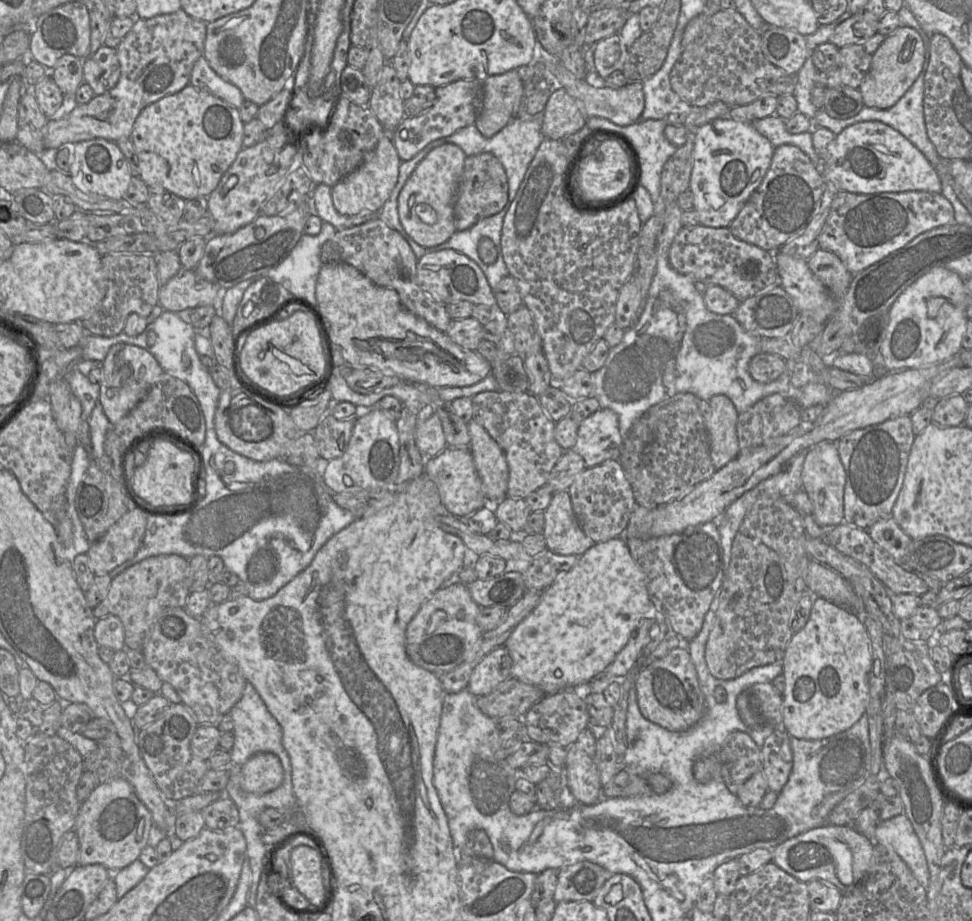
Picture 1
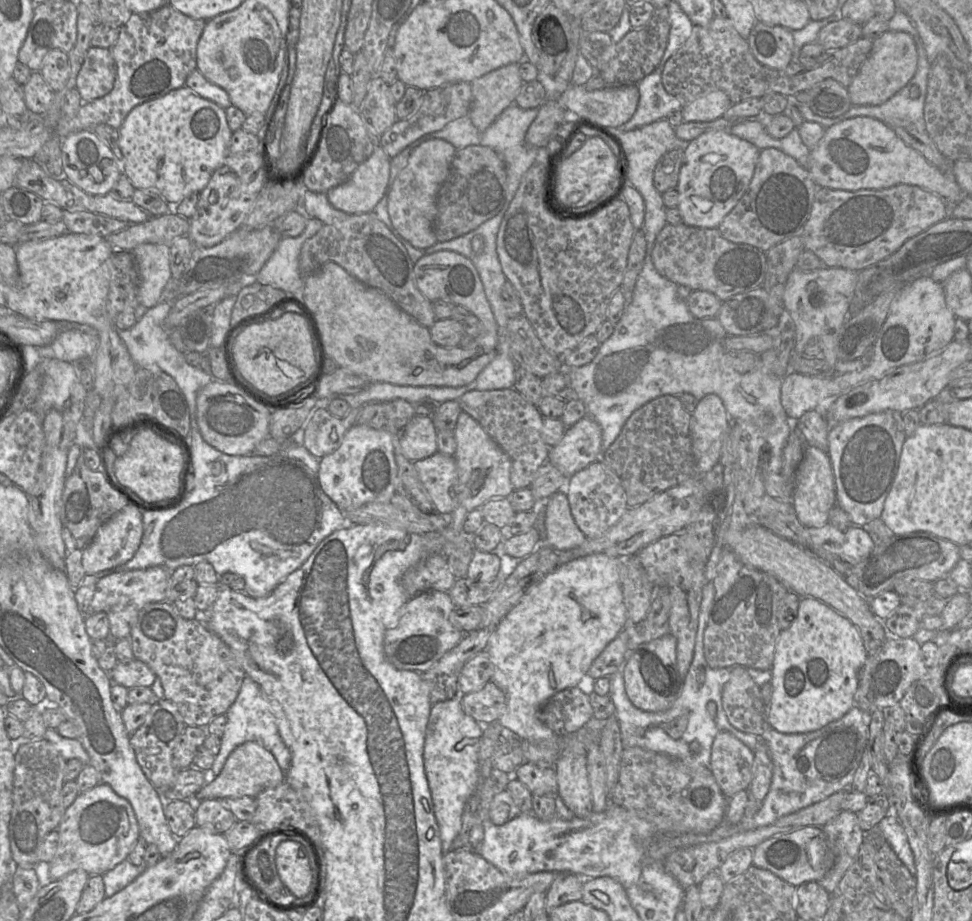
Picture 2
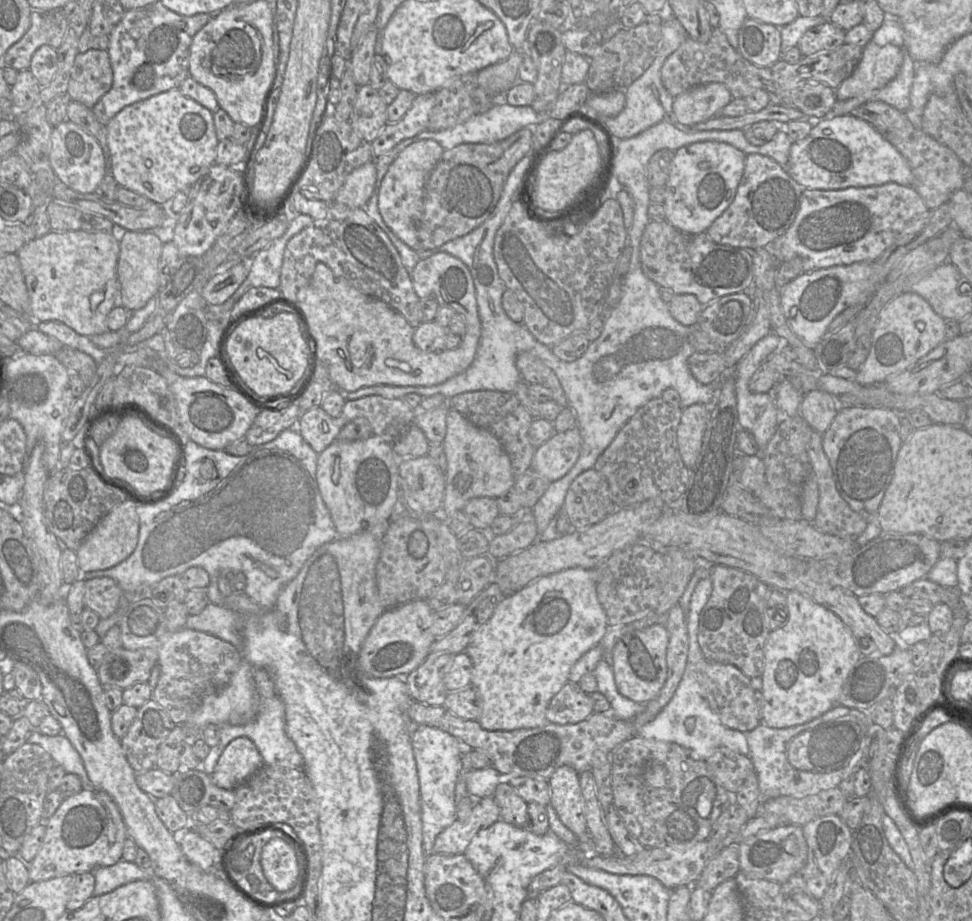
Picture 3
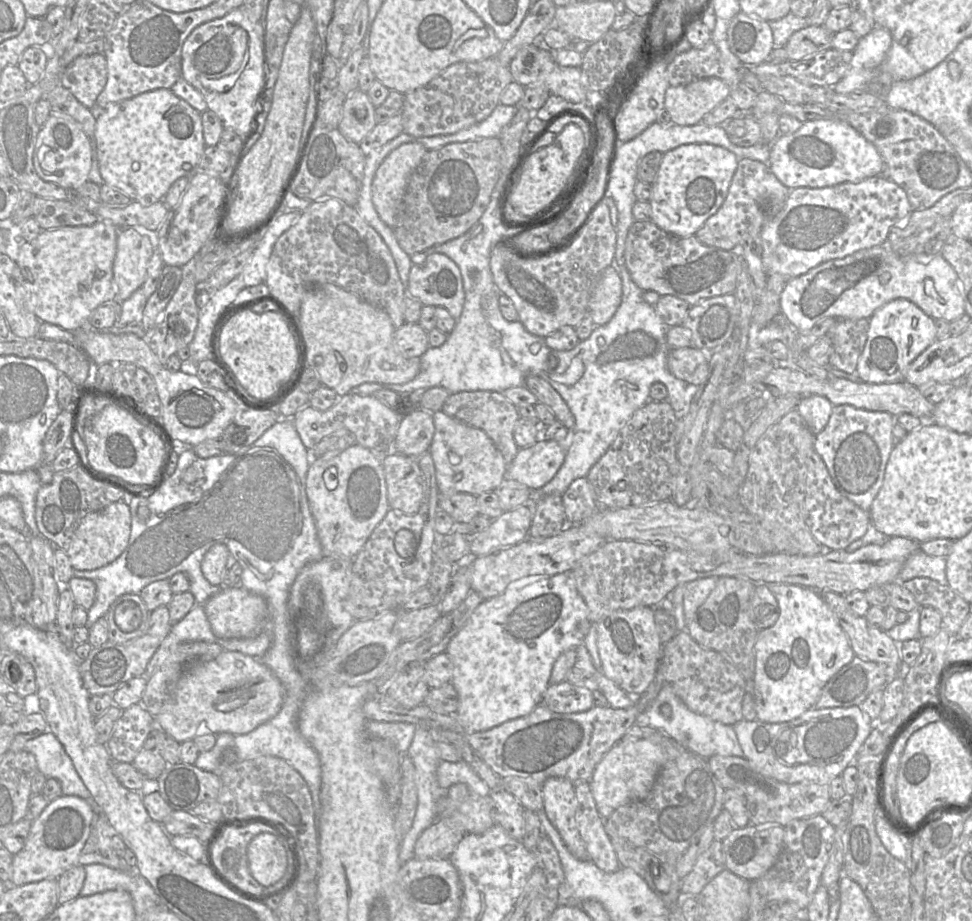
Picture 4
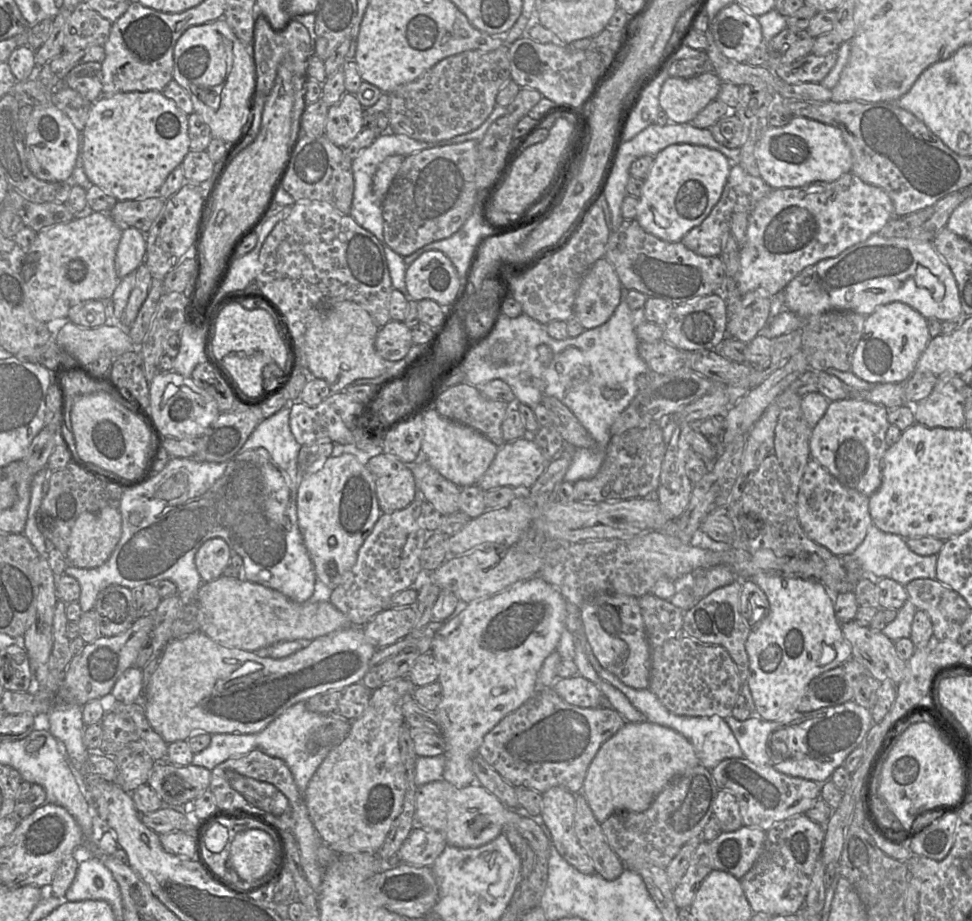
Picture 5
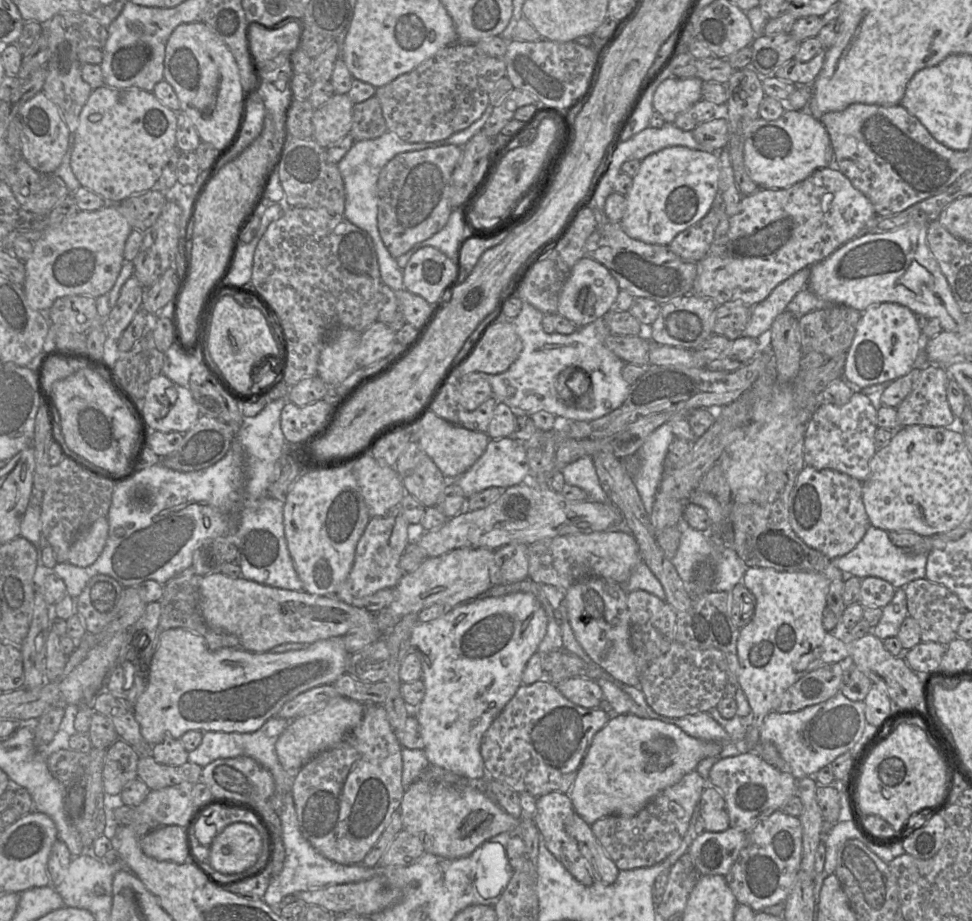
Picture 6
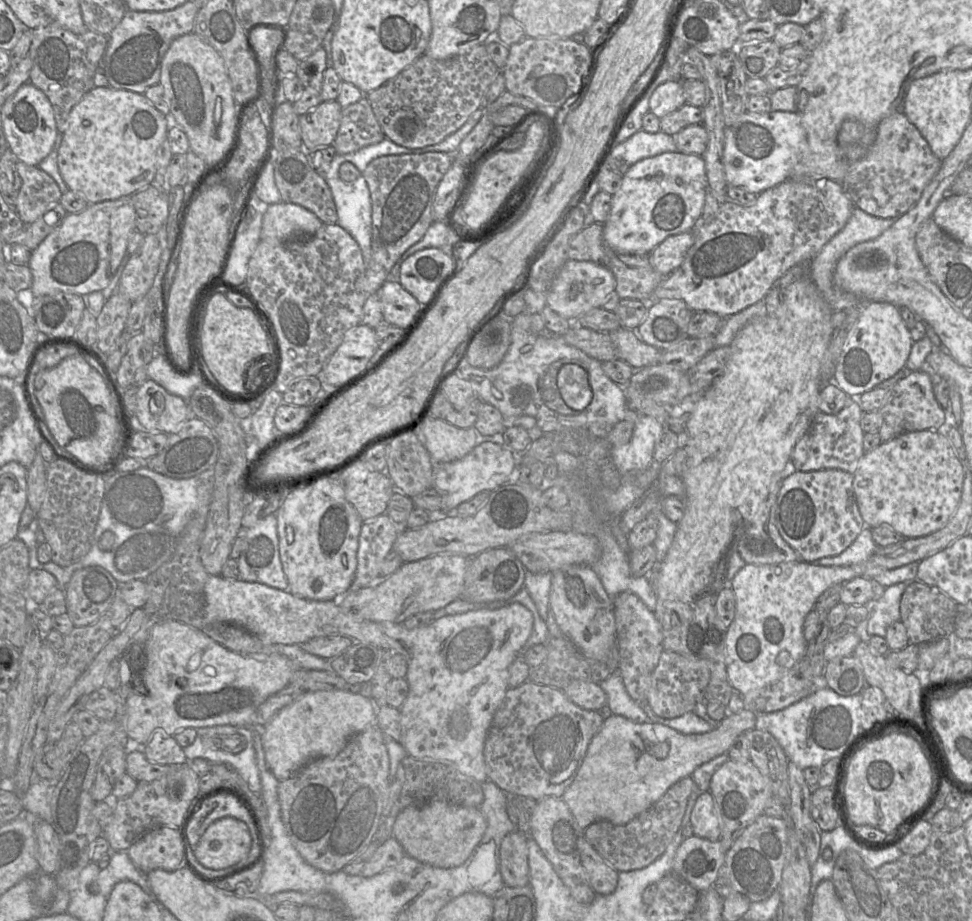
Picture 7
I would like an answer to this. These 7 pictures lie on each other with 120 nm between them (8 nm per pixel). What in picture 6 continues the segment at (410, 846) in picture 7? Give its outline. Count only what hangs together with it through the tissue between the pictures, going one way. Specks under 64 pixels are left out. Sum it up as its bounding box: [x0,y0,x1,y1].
[399,779,520,859]

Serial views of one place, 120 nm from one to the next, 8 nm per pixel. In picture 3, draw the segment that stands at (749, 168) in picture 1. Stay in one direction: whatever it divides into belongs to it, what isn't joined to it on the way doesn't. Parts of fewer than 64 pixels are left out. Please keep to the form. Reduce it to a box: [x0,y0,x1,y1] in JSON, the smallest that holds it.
[665,141,745,234]

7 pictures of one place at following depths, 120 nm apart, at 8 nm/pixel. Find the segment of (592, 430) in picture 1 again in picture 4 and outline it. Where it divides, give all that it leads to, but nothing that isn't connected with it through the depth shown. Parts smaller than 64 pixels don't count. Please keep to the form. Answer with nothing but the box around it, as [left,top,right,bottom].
[505,438,566,492]

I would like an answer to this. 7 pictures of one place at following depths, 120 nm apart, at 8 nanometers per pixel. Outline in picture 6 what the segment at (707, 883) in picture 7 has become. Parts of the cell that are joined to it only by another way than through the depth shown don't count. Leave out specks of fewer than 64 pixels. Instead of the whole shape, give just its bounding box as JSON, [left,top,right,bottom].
[688,828,747,876]

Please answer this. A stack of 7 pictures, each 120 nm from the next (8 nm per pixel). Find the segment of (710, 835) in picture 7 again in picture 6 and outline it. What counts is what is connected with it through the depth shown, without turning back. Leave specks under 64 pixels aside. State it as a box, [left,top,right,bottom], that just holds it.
[699,787,730,832]

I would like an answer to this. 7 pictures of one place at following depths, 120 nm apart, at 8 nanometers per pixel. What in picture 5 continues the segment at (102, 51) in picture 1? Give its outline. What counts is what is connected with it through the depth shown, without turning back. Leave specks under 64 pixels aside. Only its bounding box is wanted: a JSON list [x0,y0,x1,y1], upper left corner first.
[64,62,102,102]

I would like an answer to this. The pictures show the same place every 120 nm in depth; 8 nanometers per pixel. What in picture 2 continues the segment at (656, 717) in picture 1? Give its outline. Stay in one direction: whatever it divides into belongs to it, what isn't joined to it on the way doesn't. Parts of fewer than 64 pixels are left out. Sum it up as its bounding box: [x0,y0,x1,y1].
[622,634,684,712]

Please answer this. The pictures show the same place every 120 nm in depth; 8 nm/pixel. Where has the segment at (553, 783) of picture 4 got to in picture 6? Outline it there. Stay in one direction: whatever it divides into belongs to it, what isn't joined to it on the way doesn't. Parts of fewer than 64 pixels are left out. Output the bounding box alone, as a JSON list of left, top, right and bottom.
[533,791,594,886]

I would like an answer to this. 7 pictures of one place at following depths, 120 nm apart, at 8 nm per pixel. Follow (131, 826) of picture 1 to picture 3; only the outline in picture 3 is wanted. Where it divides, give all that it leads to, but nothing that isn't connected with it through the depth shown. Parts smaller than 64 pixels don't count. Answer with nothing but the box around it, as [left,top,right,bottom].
[28,790,128,882]

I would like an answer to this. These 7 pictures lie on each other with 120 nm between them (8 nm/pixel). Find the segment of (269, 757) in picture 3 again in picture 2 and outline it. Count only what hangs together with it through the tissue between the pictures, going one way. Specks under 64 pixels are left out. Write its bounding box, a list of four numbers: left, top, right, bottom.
[209,676,291,776]

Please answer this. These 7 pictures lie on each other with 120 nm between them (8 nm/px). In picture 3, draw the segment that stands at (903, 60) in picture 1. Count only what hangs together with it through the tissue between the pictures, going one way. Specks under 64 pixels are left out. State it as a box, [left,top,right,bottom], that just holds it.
[835,41,904,101]

